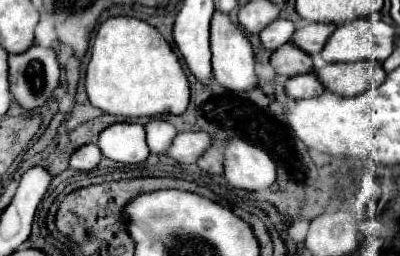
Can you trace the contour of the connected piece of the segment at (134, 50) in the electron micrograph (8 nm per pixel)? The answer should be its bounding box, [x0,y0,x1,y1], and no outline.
[86,16,190,118]

